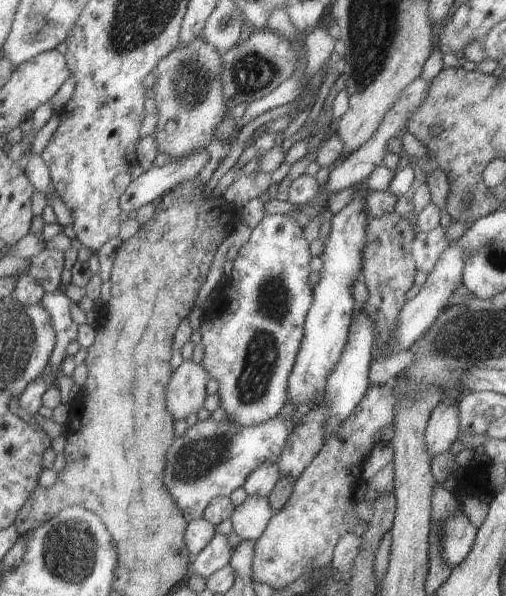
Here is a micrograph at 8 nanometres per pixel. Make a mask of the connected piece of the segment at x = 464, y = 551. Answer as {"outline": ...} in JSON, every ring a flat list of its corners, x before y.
{"outline":[[459,505,458,511,450,516,441,527,442,556,449,565,456,566,468,556,474,544,476,531,477,528,469,522]]}

